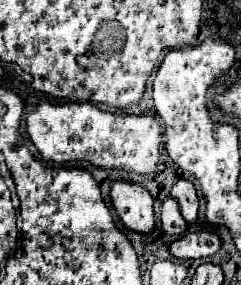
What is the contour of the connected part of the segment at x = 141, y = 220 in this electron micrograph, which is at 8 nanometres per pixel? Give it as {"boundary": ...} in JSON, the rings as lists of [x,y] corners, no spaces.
{"boundary":[[[116,181],[112,185],[112,205],[124,223],[126,229],[136,231],[136,233],[152,233],[156,223],[154,223],[154,199],[152,195],[140,187],[138,183],[124,183]]]}

